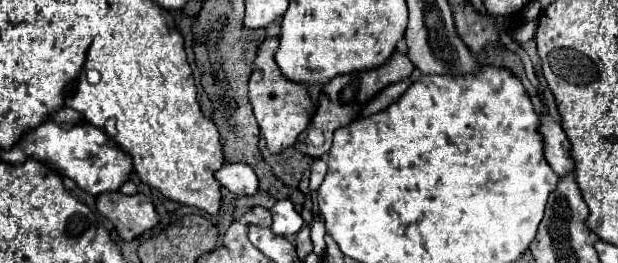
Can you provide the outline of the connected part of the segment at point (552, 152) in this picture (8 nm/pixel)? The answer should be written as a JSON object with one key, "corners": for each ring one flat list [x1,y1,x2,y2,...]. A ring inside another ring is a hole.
{"corners":[[541,115,539,121,539,135,543,137,543,153,551,169,563,177,573,171,573,157,571,157,571,143,561,129,561,125,551,119,549,115]]}

